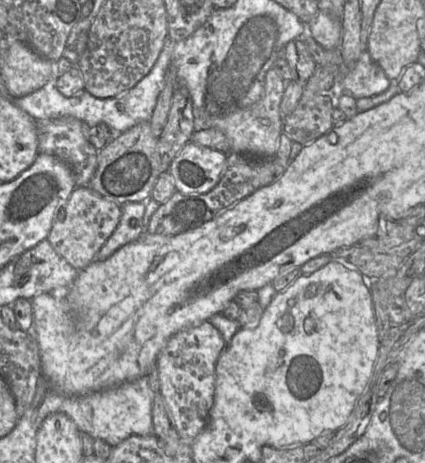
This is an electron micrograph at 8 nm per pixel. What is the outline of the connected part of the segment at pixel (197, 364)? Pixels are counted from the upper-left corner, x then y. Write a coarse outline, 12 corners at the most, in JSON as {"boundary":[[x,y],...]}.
{"boundary":[[209,322],[156,360],[160,393],[191,446],[214,403],[226,347]]}

